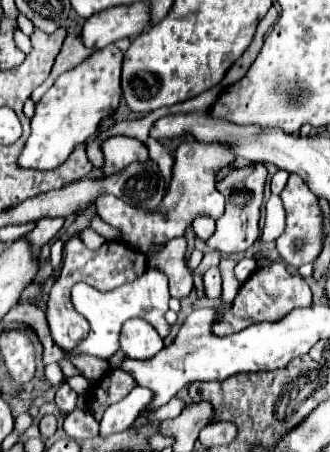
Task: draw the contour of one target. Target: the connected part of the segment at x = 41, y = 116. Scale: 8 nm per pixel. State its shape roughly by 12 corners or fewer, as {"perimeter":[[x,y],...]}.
{"perimeter":[[103,47],[57,77],[21,167],[55,169],[121,97],[123,53]]}

